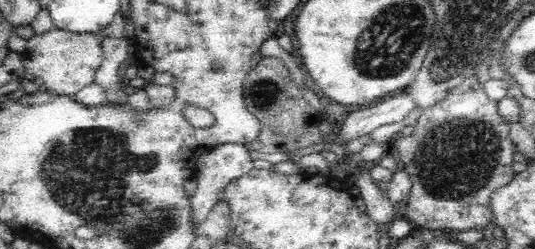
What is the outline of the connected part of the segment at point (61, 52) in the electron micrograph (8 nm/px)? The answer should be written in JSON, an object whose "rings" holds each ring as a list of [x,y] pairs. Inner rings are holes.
{"rings":[[[54,28],[30,37],[21,55],[26,75],[42,78],[51,94],[75,95],[93,82],[102,51],[96,34],[74,34]]]}

